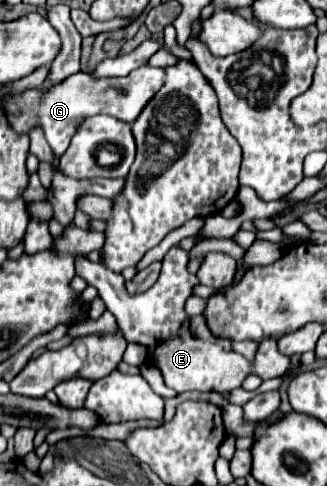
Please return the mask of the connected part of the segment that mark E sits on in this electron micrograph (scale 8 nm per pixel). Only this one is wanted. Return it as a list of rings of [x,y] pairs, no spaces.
[[[174,245],[162,261],[164,265],[160,279],[146,293],[140,295],[128,295],[122,275],[114,273],[112,269],[106,269],[100,263],[88,261],[86,255],[76,257],[74,265],[78,275],[86,279],[88,285],[94,285],[98,289],[98,295],[104,299],[108,311],[116,317],[118,327],[122,329],[126,341],[146,347],[148,363],[162,373],[166,387],[172,387],[178,393],[184,391],[230,393],[242,387],[244,379],[250,373],[258,375],[262,381],[284,375],[290,367],[290,359],[278,351],[278,343],[274,339],[262,341],[258,345],[254,361],[248,361],[244,355],[236,351],[224,351],[220,343],[202,341],[200,337],[192,335],[190,317],[184,311],[184,303],[192,295],[194,287],[200,285],[200,281],[196,275],[188,273],[188,261],[190,253]]]

